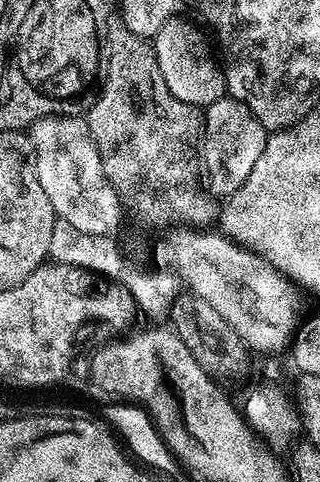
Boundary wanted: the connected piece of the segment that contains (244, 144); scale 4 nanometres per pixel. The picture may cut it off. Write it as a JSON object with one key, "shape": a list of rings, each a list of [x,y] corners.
{"shape":[[[226,98],[216,100],[203,112],[203,135],[199,141],[199,160],[207,177],[207,188],[214,197],[228,198],[233,195],[243,182],[247,182],[247,174],[259,162],[259,154],[263,154],[263,146],[267,139],[267,130],[249,113],[244,100]]]}

